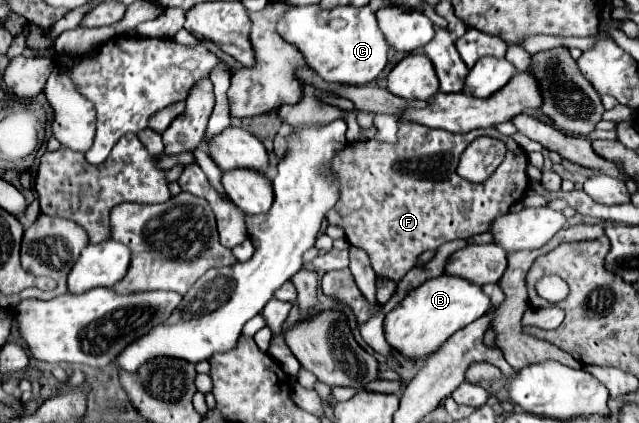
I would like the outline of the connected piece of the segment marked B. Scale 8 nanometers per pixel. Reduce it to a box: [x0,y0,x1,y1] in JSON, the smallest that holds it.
[384,275,490,359]

